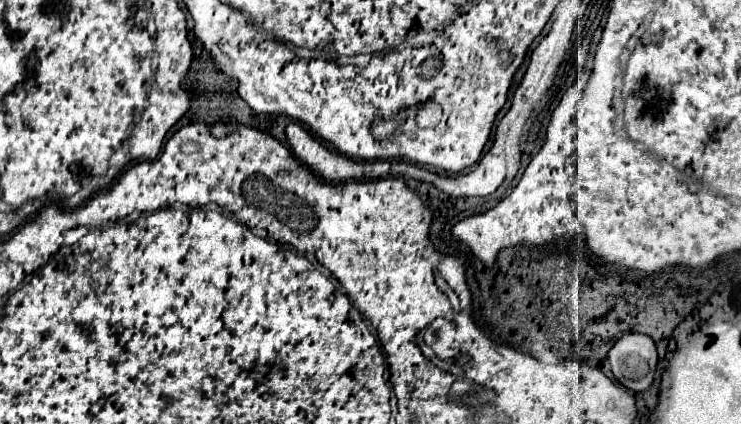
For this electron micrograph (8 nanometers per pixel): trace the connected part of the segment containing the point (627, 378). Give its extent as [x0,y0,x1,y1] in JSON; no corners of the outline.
[609,333,657,391]

